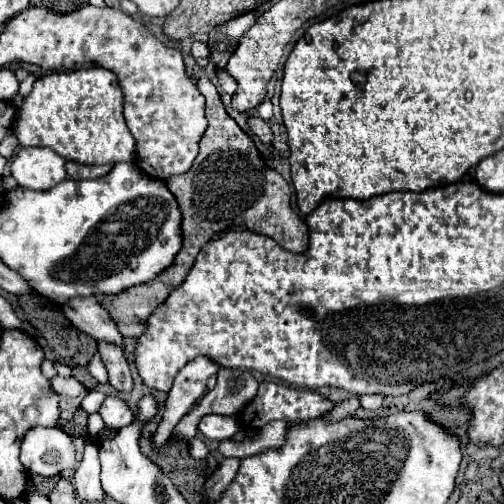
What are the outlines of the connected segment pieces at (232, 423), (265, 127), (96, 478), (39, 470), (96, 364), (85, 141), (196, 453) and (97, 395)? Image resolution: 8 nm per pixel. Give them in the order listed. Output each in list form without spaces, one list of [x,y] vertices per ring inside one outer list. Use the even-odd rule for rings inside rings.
[[[206,414],[200,420],[198,428],[206,438],[216,440],[216,442],[234,438],[242,430],[240,420],[236,416],[222,416],[222,414]]]
[[[248,118],[248,124],[250,124],[252,132],[254,132],[264,144],[270,144],[270,142],[272,142],[274,134],[272,134],[268,122],[264,122],[264,120],[260,120],[260,118]]]
[[[86,442],[84,458],[74,474],[74,486],[78,496],[86,502],[102,502],[106,498],[106,492],[100,486],[98,446],[94,442]]]
[[[34,426],[22,440],[20,462],[40,476],[54,476],[74,466],[74,444],[62,428]]]
[[[98,352],[90,358],[90,362],[88,362],[88,372],[90,372],[90,376],[92,376],[98,384],[108,384],[108,370],[104,368],[104,362],[102,362],[102,358],[100,358]]]
[[[84,66],[66,72],[54,72],[42,76],[34,82],[32,92],[26,96],[24,104],[18,110],[14,132],[22,146],[46,146],[80,164],[118,164],[132,162],[136,156],[136,140],[130,134],[124,114],[124,94],[114,72],[100,66]]]
[[[192,438],[188,444],[190,444],[190,456],[192,456],[192,458],[196,458],[196,460],[204,460],[204,458],[206,458],[208,448],[206,448],[206,444],[204,444],[202,440]]]
[[[92,390],[92,392],[88,392],[84,398],[82,398],[82,402],[80,402],[80,408],[86,412],[86,414],[94,414],[94,412],[98,412],[98,408],[100,408],[100,404],[104,402],[104,394],[102,392],[98,392],[98,390]]]

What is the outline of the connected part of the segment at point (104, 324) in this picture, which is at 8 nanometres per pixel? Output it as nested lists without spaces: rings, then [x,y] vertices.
[[[96,296],[72,298],[68,304],[64,304],[64,314],[78,330],[86,332],[94,340],[110,342],[124,350],[124,338],[116,328],[116,322],[106,312],[106,308],[102,308]]]

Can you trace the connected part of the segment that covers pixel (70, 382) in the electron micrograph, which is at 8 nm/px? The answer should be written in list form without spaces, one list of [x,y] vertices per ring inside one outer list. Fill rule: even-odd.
[[[56,376],[50,380],[52,382],[52,388],[56,394],[62,394],[62,396],[70,396],[70,398],[76,398],[80,396],[82,392],[88,392],[88,388],[84,388],[76,378],[62,378],[62,376]]]

